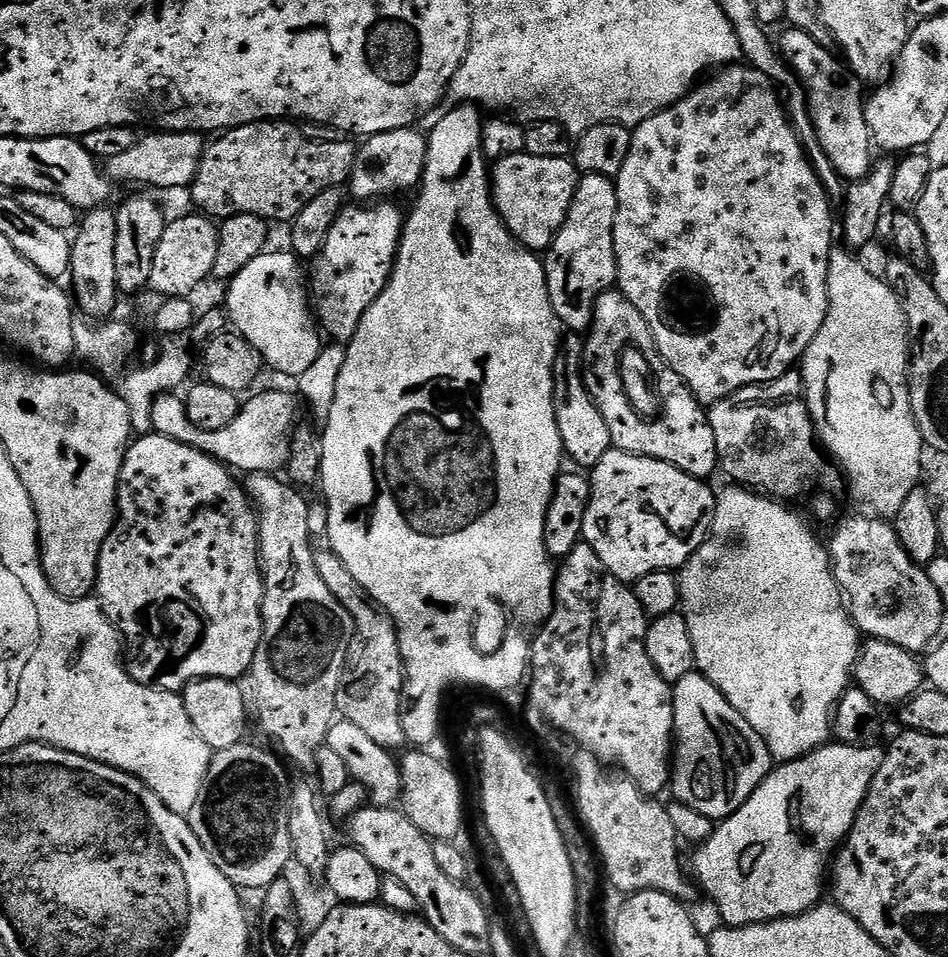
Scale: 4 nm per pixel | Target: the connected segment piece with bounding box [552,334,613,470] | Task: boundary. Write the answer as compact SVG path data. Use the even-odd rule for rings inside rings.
M576 334L565 335L556 350L556 361L552 371L554 378L552 399L556 401L558 434L562 438L565 457L569 461L572 459L577 464L573 464L577 469L591 470L598 462L602 462L602 454L613 448L613 440L610 438L610 426L606 426L606 418L602 418L593 393L584 385L586 376L582 371L583 359L584 340Z

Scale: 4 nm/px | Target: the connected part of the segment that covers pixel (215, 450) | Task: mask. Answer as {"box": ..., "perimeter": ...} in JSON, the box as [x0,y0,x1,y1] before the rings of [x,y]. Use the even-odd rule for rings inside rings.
{"box":[152,392,298,473],"perimeter":[[[260,392],[251,396],[243,401],[230,426],[222,426],[222,430],[198,430],[198,426],[190,422],[190,414],[186,414],[184,400],[176,394],[165,394],[156,399],[152,407],[152,432],[157,436],[174,438],[174,442],[182,442],[186,446],[194,446],[237,473],[279,473],[287,465],[292,431],[298,424],[297,397],[288,392]]]}

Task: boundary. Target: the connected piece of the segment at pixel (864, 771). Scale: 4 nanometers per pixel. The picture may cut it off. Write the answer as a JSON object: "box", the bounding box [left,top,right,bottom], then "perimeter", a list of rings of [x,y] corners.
{"box":[692,742,885,928],"perimeter":[[[829,742],[801,760],[773,767],[747,802],[735,814],[717,823],[711,838],[695,849],[692,868],[696,871],[694,880],[699,891],[716,903],[725,925],[745,928],[747,924],[768,924],[786,916],[801,916],[821,903],[820,891],[826,888],[826,865],[854,826],[854,818],[870,790],[874,774],[878,774],[878,766],[882,766],[884,754],[885,749],[880,746],[855,748]]]}

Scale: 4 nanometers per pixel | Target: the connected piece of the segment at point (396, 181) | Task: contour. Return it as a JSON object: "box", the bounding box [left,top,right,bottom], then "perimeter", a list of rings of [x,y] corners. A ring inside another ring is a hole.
{"box":[350,126,427,202],"perimeter":[[[416,126],[386,130],[367,137],[356,149],[356,162],[350,181],[352,196],[356,199],[353,201],[380,202],[385,198],[396,198],[392,196],[399,192],[408,192],[411,188],[413,191],[424,177],[427,149],[427,135]]]}

